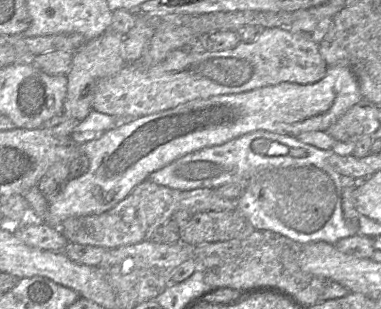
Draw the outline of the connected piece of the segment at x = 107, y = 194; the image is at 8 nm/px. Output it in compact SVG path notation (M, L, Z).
M332 66L327 68L326 75L318 82L308 85L299 85L295 83L283 82L277 85L265 86L261 88L257 88L254 90L250 90L247 92L236 93L236 94L226 94L226 95L218 95L212 96L206 99L195 99L183 104L180 104L174 108L167 109L164 111L156 112L150 115L142 116L139 118L131 119L129 122L120 125L117 128L106 131L102 134L99 134L95 139L84 142L81 145L81 154L85 154L89 160L89 167L82 175L69 179L63 188L59 191L59 193L54 197L54 200L48 203L48 209L46 211L46 223L52 227L59 228L61 223L70 217L78 217L78 216L87 216L87 215L98 215L102 214L110 209L112 209L115 205L117 205L121 200L123 200L137 185L147 180L149 175L156 170L159 170L171 162L183 157L186 154L198 151L200 149L217 146L224 144L234 138L242 136L244 134L254 132L257 130L265 130L269 132L274 132L281 135L291 135L297 136L302 132L310 132L310 131L326 131L332 124L334 124L343 114L345 114L352 106L357 104L360 100L362 100L362 95L360 92L358 81L355 75L348 67L343 66Z

